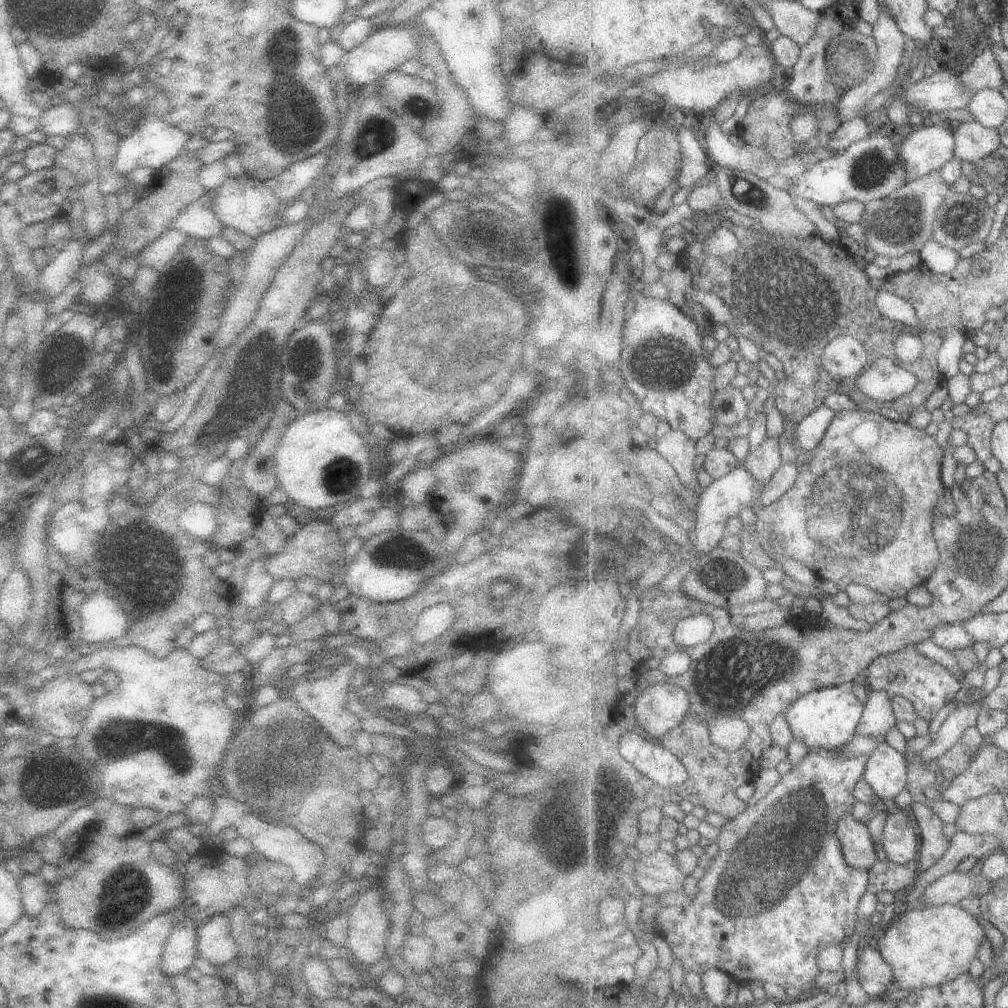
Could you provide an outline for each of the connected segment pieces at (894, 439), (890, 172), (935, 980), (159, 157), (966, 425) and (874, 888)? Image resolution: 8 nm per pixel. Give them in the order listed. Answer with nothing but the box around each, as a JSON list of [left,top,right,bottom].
[[758,409,947,598],[788,130,908,208],[875,904,986,991],[113,110,191,178],[953,405,997,462],[868,860,920,893]]

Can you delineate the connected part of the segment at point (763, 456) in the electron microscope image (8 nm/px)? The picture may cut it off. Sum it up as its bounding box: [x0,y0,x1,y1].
[744,436,784,487]

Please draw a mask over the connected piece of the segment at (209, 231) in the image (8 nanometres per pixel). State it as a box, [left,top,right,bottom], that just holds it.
[170,191,222,240]

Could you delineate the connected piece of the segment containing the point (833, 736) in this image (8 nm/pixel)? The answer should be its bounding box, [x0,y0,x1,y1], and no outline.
[786,685,866,750]

